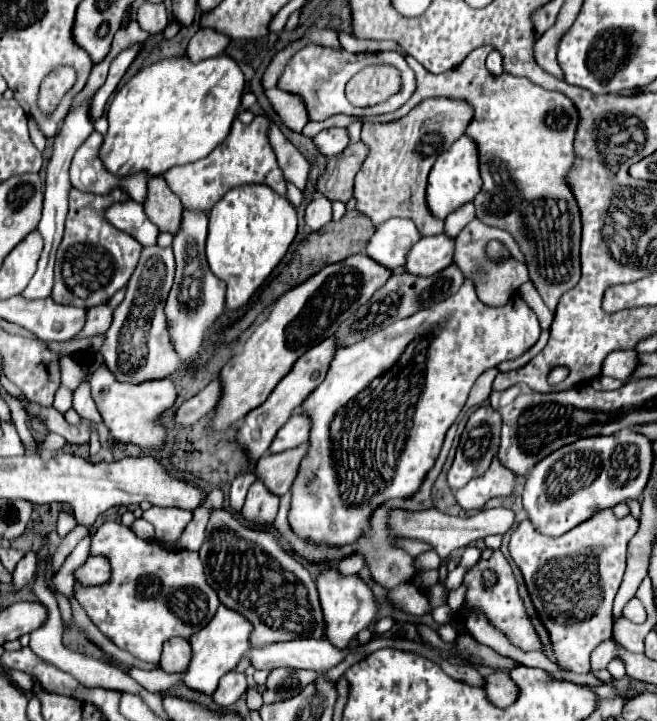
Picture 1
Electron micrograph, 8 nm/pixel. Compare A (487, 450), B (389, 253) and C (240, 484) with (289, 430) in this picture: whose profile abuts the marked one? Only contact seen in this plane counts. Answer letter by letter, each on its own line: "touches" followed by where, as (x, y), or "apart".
A: apart
B: apart
C: apart

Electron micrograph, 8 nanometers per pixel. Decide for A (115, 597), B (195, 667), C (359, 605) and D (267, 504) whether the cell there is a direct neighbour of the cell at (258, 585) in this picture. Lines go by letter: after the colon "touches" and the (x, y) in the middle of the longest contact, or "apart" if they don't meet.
A: touches (206, 578)
B: touches (244, 618)
C: touches (320, 608)
D: touches (251, 525)

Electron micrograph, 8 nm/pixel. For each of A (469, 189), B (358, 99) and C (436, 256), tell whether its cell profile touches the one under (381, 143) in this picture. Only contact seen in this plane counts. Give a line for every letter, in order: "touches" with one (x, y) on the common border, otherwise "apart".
A: touches (427, 179)
B: apart
C: touches (431, 235)

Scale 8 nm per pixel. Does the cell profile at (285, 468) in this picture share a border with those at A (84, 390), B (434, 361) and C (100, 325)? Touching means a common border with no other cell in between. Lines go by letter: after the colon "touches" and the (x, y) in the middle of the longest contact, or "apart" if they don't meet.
A: apart
B: touches (297, 467)
C: apart

